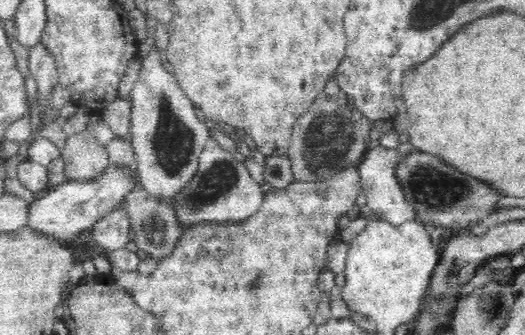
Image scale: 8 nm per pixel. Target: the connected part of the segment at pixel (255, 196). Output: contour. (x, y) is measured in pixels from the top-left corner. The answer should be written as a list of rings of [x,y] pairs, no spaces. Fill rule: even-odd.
[[[210,134],[198,157],[196,173],[184,187],[176,189],[176,193],[167,201],[174,210],[180,229],[188,229],[204,222],[224,224],[244,221],[259,210],[267,191],[268,187],[262,187],[250,176],[240,156],[224,151]]]

